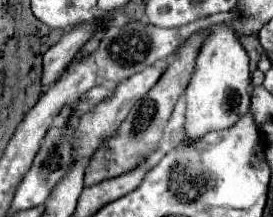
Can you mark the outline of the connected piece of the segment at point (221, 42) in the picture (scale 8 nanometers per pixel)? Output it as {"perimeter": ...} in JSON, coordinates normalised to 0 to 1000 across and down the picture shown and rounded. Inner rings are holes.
{"perimeter":[[[769,115],[762,180],[725,253],[718,327],[681,401],[681,631],[725,650],[747,613],[842,594],[894,521],[916,512],[916,327],[908,253],[886,226],[842,115]]]}

